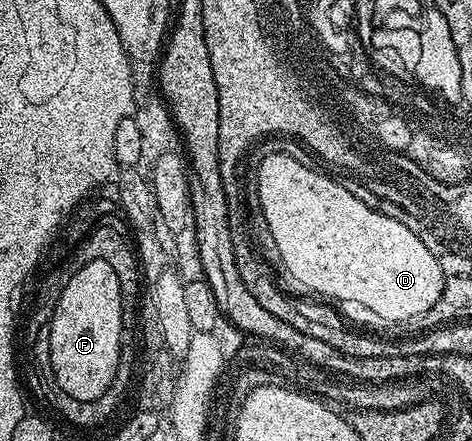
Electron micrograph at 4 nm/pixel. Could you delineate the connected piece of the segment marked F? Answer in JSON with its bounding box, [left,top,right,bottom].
[51,261,119,399]

